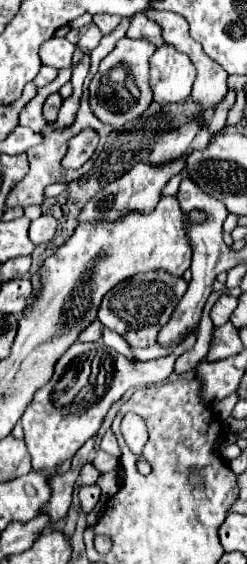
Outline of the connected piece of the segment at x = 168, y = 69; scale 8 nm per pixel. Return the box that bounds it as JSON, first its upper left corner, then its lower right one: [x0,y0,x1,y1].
[151,44,195,102]

